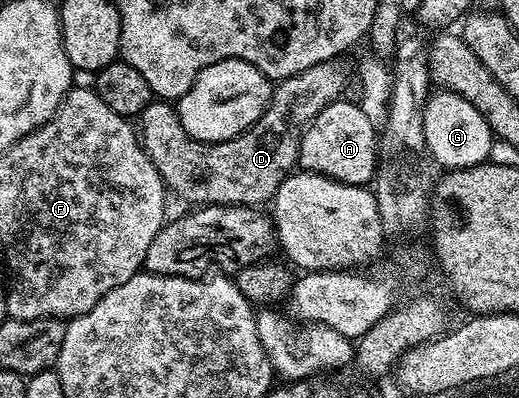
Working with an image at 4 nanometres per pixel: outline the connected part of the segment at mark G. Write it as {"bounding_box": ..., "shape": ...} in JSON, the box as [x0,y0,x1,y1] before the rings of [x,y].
{"bounding_box":[424,91,493,170],"shape":[[[435,91],[426,98],[424,107],[424,133],[427,151],[436,166],[444,170],[468,169],[482,165],[490,158],[493,134],[489,123],[461,95],[446,91]]]}

